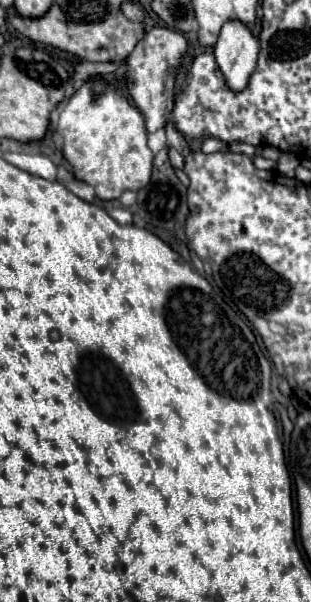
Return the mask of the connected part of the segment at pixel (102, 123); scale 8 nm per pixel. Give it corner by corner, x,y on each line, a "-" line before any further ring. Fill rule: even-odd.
89,80
87,84
83,84
67,100
63,112
59,114
55,130
65,140
63,156
71,164
75,180
93,186
99,200
115,200
125,190
141,190
151,180
153,152
147,148
147,130
145,130
143,114
135,106
131,106
129,100
119,90
115,90
111,84
103,80

